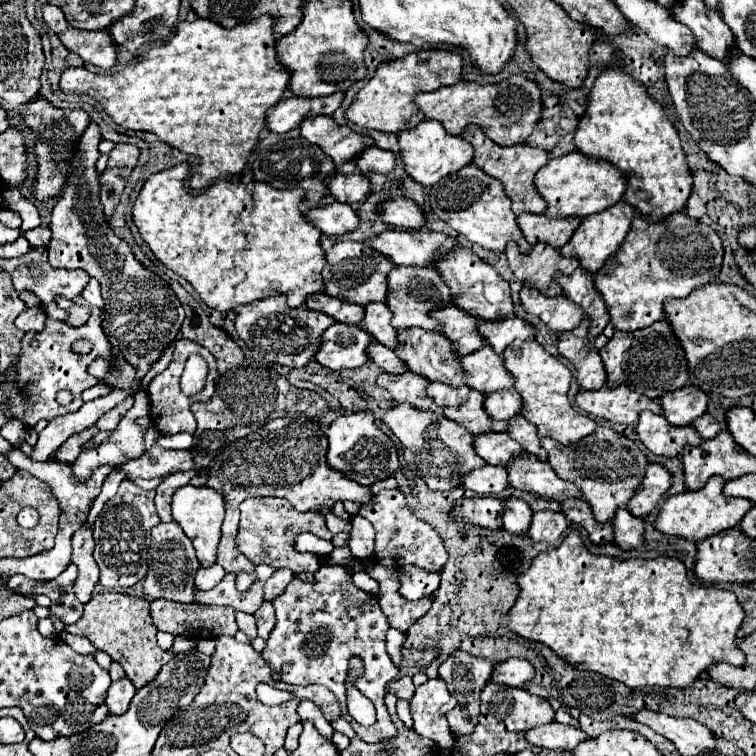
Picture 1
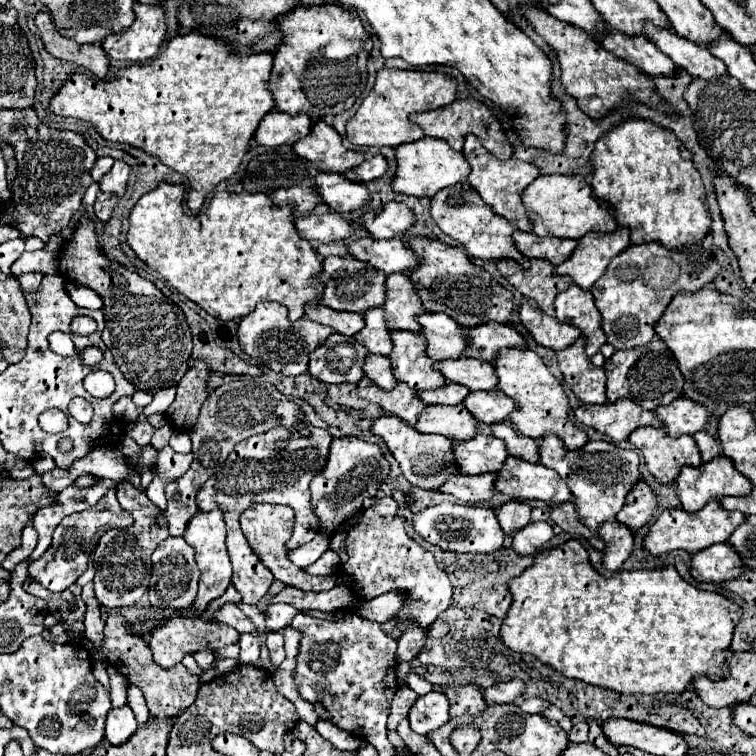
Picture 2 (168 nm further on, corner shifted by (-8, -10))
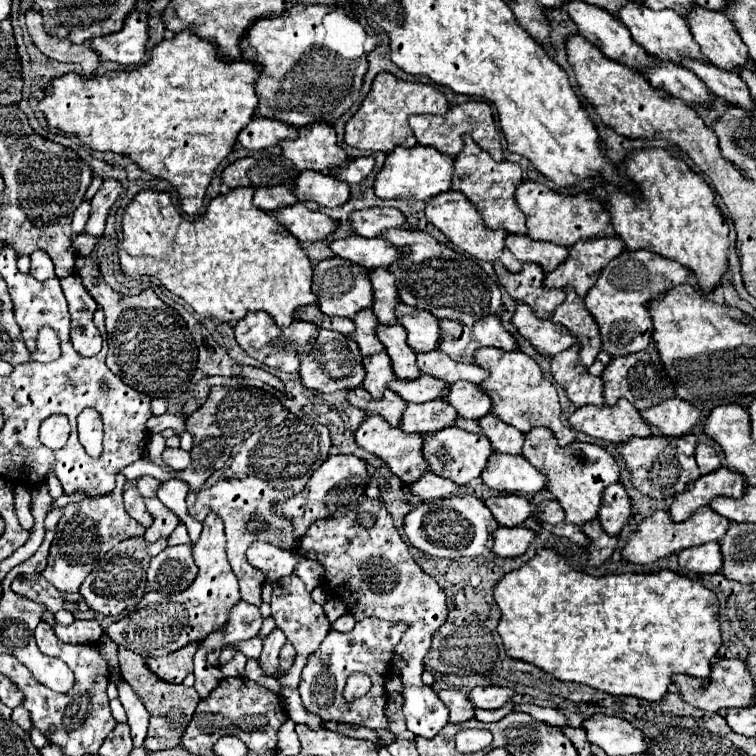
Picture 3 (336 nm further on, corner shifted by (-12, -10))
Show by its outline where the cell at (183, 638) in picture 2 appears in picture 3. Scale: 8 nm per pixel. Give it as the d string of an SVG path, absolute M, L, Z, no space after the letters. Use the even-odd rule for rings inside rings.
M188 644L188 648L180 648L180 652L162 656L162 658L148 658L146 666L164 682L182 684L182 680L192 672L192 660L196 654L196 644Z

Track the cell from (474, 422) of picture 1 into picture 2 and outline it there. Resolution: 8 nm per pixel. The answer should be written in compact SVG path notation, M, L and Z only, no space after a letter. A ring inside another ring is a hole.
M462 404L460 408L428 406L414 428L424 434L442 434L452 440L470 440L476 434L478 422Z

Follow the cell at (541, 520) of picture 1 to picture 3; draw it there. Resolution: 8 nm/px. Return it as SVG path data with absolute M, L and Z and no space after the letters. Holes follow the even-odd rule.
M524 526L496 528L492 536L494 536L492 552L496 556L500 556L500 558L516 558L516 556L522 556L526 552L526 548L530 546L530 542L534 540L532 530L528 530Z

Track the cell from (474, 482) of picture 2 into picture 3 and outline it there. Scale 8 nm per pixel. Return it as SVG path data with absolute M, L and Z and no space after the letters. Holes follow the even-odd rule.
M424 472L416 482L408 484L408 490L416 496L420 496L422 500L436 500L436 498L444 498L456 492L456 484L452 484L452 480L444 480L432 472Z

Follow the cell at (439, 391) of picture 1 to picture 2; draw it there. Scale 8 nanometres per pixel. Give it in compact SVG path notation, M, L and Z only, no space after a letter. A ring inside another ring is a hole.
M448 384L444 388L436 388L436 390L428 390L428 392L418 392L420 400L424 400L426 404L440 404L440 406L458 406L464 402L464 398L468 396L468 388L464 388L462 384Z

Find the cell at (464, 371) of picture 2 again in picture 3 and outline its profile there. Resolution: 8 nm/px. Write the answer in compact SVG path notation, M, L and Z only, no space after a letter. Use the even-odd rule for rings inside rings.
M440 350L416 354L416 364L418 364L420 372L430 374L434 378L440 378L448 384L458 382L458 380L468 380L468 382L480 384L480 380L488 378L488 372L484 372L480 366L454 362L450 356L446 356Z

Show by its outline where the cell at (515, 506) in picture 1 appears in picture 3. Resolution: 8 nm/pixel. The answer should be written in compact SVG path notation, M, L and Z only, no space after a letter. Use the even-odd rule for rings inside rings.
M518 494L492 496L484 504L490 508L496 522L500 526L506 526L506 528L520 526L528 516L532 516L530 502L524 496L518 496Z

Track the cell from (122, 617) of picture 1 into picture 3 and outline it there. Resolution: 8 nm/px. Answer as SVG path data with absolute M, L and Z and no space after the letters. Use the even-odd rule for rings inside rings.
M124 646L118 648L118 668L120 668L122 678L134 688L134 692L140 696L142 704L146 706L146 710L150 714L150 730L148 730L146 742L144 742L144 748L148 752L176 748L200 702L198 692L194 688L186 688L184 684L164 684L162 680L156 680L156 676L152 676L152 672L148 672L148 666L144 664L144 660Z

